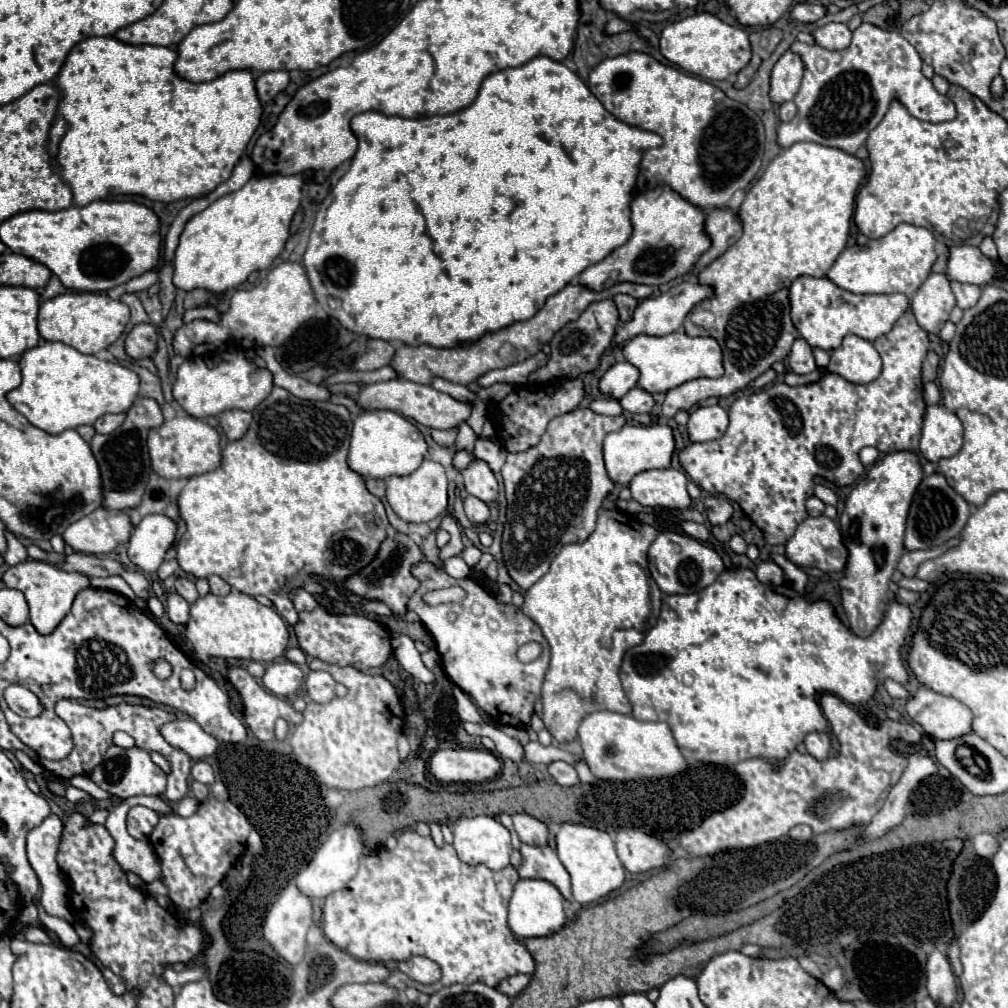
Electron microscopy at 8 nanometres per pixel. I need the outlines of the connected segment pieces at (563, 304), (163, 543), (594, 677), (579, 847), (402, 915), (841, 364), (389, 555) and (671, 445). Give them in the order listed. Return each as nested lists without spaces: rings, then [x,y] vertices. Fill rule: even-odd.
[[[629,282],[615,284],[613,288],[603,290],[603,292],[593,292],[585,286],[569,284],[563,290],[559,290],[557,294],[549,296],[545,306],[533,318],[529,318],[525,322],[515,322],[515,324],[511,324],[511,326],[507,326],[507,328],[503,328],[495,334],[485,334],[479,342],[473,342],[473,344],[467,344],[467,346],[461,346],[461,348],[451,348],[451,350],[433,348],[433,346],[401,346],[395,352],[389,366],[397,372],[397,378],[401,378],[401,380],[411,380],[411,382],[417,382],[417,384],[431,384],[431,380],[429,380],[429,372],[431,372],[433,376],[439,376],[439,378],[445,378],[449,382],[467,386],[489,370],[507,368],[511,364],[523,362],[529,356],[535,356],[537,352],[541,352],[543,344],[547,344],[555,336],[555,332],[559,332],[567,322],[573,322],[575,318],[579,318],[579,314],[591,302],[603,300],[603,298],[613,298],[615,294],[621,294],[621,292],[629,294],[637,300],[643,300],[643,298],[649,298],[653,290],[651,290],[651,286],[629,284]]]
[[[165,514],[145,516],[131,532],[127,556],[143,572],[153,574],[165,560],[165,552],[175,540],[177,526]]]
[[[601,510],[597,518],[597,528],[581,544],[565,544],[559,556],[553,558],[549,572],[539,578],[527,592],[523,612],[541,626],[543,636],[551,648],[551,666],[547,670],[547,680],[543,684],[543,722],[549,734],[561,742],[573,742],[577,738],[577,728],[583,716],[597,710],[611,710],[621,714],[631,714],[631,704],[623,692],[619,668],[625,650],[643,642],[647,630],[655,626],[661,610],[663,592],[651,578],[651,574],[641,566],[647,560],[647,550],[659,534],[653,526],[639,524],[633,516],[617,510]]]
[[[561,824],[557,832],[557,854],[571,876],[573,898],[579,904],[591,904],[625,882],[625,868],[617,858],[615,832],[587,828],[583,824]]]
[[[405,830],[393,850],[379,850],[361,856],[355,878],[343,890],[325,898],[323,932],[327,928],[327,938],[357,960],[387,964],[403,962],[415,954],[421,954],[437,962],[443,970],[443,978],[429,986],[413,982],[401,972],[393,972],[385,984],[395,990],[413,986],[419,992],[435,994],[451,984],[483,982],[487,986],[497,986],[503,978],[515,974],[533,974],[535,970],[531,954],[515,940],[507,926],[507,904],[517,880],[519,876],[513,866],[507,866],[499,872],[489,870],[487,866],[469,866],[457,858],[457,852],[451,844],[437,848],[431,836],[423,838],[415,830]]]
[[[849,334],[843,338],[843,344],[831,352],[827,370],[853,384],[867,384],[881,374],[881,358],[871,342]]]
[[[389,528],[389,536],[381,544],[381,548],[377,552],[377,558],[367,568],[363,568],[359,574],[355,574],[347,582],[343,582],[341,586],[359,594],[359,596],[363,596],[363,598],[367,598],[367,600],[385,602],[393,610],[393,614],[403,616],[407,612],[407,608],[405,608],[407,600],[419,588],[419,580],[411,574],[411,566],[415,562],[421,562],[421,560],[423,560],[421,548],[409,536],[399,534],[393,528]]]
[[[625,424],[619,432],[611,432],[605,438],[605,444],[603,444],[605,468],[615,486],[627,486],[631,478],[639,472],[653,470],[653,468],[667,468],[671,464],[673,450],[675,450],[675,440],[673,440],[673,432],[669,426]]]

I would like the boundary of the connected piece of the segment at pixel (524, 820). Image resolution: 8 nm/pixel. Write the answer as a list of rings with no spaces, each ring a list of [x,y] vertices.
[[[515,814],[513,824],[515,824],[515,832],[519,834],[523,844],[547,846],[549,830],[541,820],[537,820],[537,818],[529,816],[529,814]]]

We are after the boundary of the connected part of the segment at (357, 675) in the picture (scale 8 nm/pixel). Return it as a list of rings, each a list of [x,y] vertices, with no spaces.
[[[311,660],[311,670],[327,670],[335,682],[341,682],[347,686],[347,694],[343,698],[333,698],[327,704],[307,704],[307,710],[303,712],[303,722],[289,732],[289,742],[293,746],[297,762],[315,774],[315,778],[337,790],[361,790],[379,786],[383,782],[391,782],[393,774],[399,768],[399,754],[397,754],[397,736],[401,732],[401,718],[393,714],[391,706],[401,706],[397,688],[381,674],[365,674],[357,670],[355,666],[335,666],[327,664],[323,660]]]

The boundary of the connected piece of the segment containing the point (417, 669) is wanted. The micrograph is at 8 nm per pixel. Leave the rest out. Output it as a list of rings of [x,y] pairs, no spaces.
[[[393,634],[391,638],[393,642],[393,654],[399,660],[399,664],[417,680],[425,682],[425,684],[435,684],[435,676],[431,670],[425,668],[425,664],[421,662],[421,654],[417,652],[413,640],[405,634]]]

